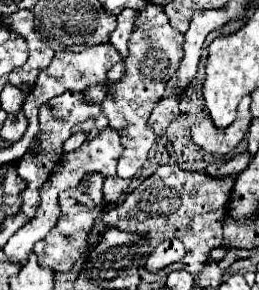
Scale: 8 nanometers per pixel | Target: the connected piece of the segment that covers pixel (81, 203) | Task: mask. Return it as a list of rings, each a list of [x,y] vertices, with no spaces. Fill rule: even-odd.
[[[95,174],[95,184],[91,184],[91,192],[89,194],[83,194],[81,188],[69,188],[65,192],[59,194],[59,206],[61,206],[61,216],[57,220],[57,224],[53,226],[53,230],[35,244],[33,252],[39,256],[39,264],[41,266],[47,266],[55,272],[69,272],[71,266],[75,264],[75,260],[79,256],[85,254],[85,242],[87,242],[87,234],[95,222],[95,218],[103,212],[105,208],[105,202],[103,202],[103,192],[101,192],[101,186],[103,186],[103,176],[101,174]]]

